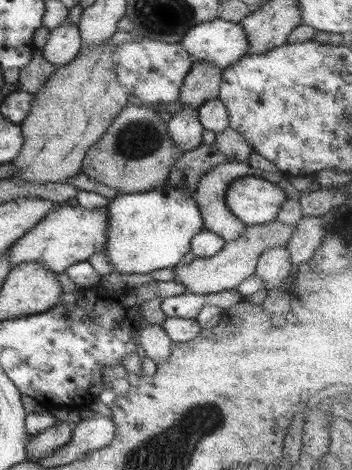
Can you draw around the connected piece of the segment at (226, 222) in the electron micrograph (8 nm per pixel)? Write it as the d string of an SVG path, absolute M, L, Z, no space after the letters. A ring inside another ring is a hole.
M225 161L201 176L194 200L201 211L204 229L221 236L226 243L236 240L247 225L225 205L225 192L236 179L252 171L247 162Z

